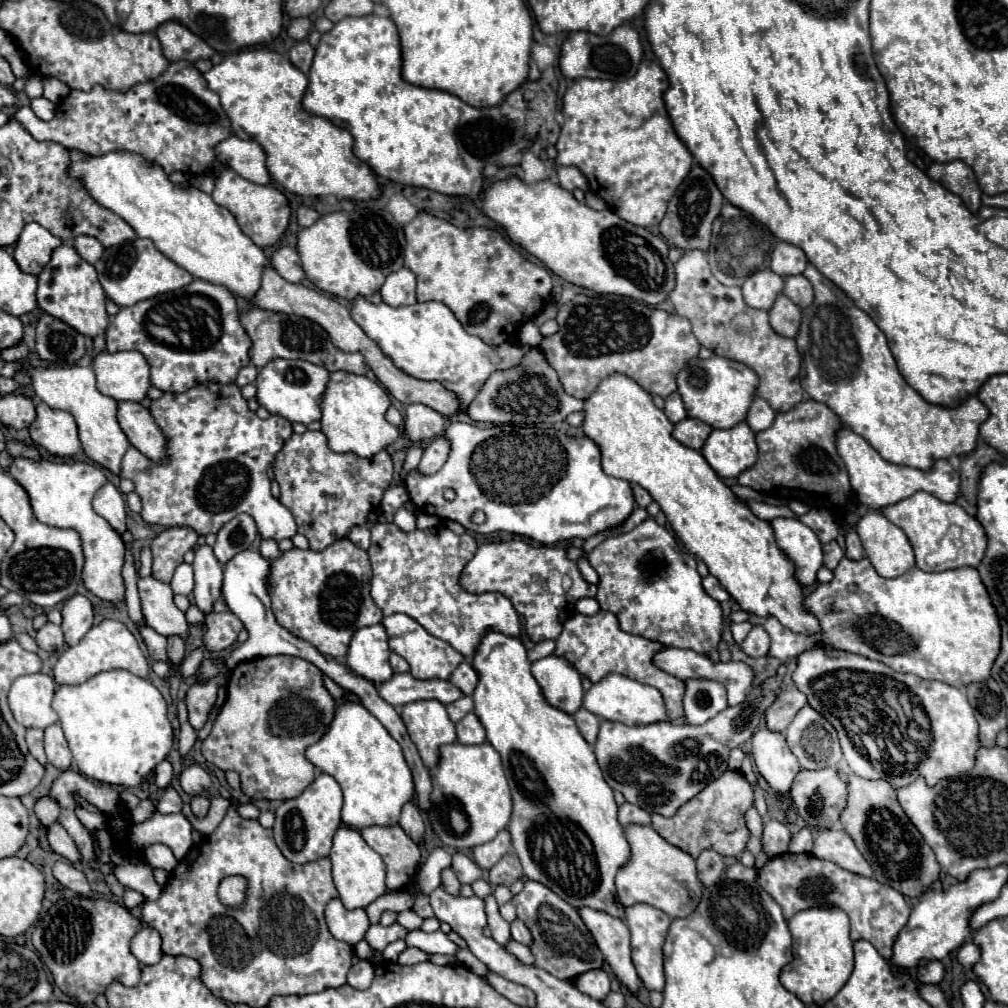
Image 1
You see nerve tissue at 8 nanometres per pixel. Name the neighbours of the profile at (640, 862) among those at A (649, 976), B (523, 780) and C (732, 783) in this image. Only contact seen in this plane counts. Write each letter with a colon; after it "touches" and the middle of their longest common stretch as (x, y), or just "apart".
A: touches (652, 906)
B: touches (621, 868)
C: touches (670, 842)

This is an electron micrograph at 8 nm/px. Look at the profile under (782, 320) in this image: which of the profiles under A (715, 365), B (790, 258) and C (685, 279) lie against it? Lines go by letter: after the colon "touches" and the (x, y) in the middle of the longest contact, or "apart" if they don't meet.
A: apart
B: apart
C: touches (775, 330)

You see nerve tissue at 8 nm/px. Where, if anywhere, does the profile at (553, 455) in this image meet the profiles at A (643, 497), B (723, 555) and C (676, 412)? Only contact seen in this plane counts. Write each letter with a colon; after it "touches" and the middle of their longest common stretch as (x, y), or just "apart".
A: touches (633, 494)
B: touches (600, 460)
C: apart

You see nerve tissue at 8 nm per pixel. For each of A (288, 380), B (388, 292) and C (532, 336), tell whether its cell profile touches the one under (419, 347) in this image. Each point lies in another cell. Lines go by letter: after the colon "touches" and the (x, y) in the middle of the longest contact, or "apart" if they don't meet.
A: apart
B: touches (397, 306)
C: touches (523, 344)

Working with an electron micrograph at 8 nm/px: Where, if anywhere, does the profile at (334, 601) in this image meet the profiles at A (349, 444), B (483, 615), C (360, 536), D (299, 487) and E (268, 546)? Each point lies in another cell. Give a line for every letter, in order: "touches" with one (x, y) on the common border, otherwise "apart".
A: apart
B: touches (370, 584)
C: touches (355, 544)
D: touches (327, 545)
E: touches (277, 557)

